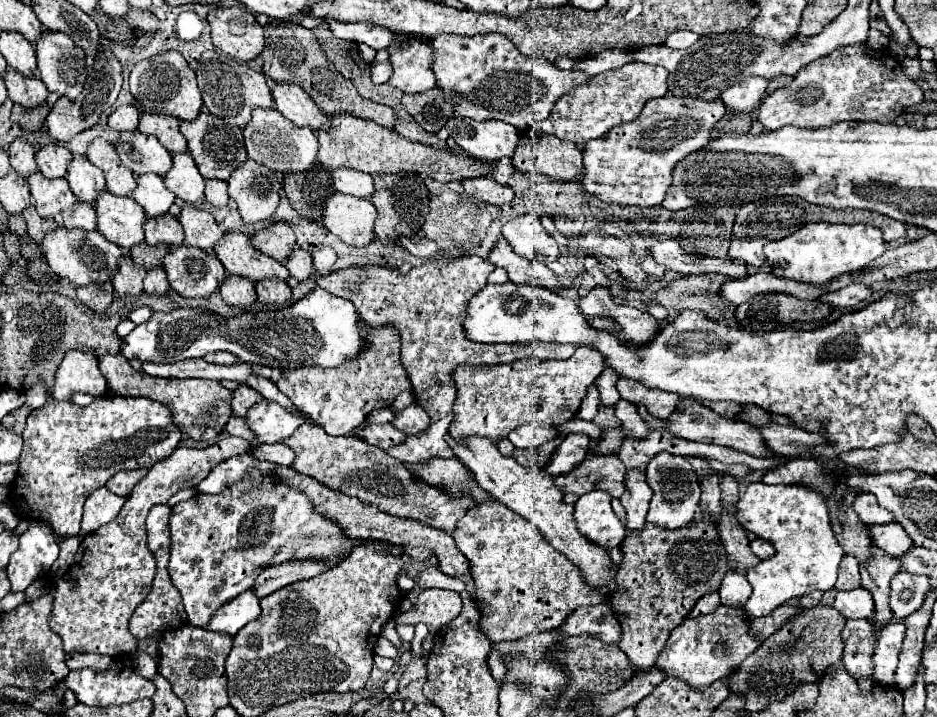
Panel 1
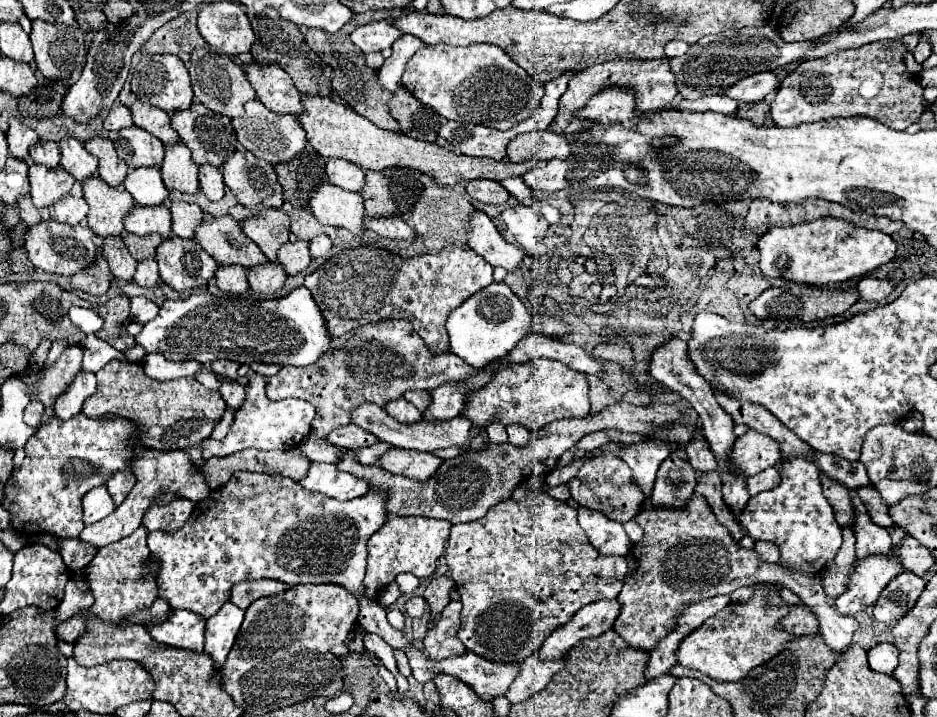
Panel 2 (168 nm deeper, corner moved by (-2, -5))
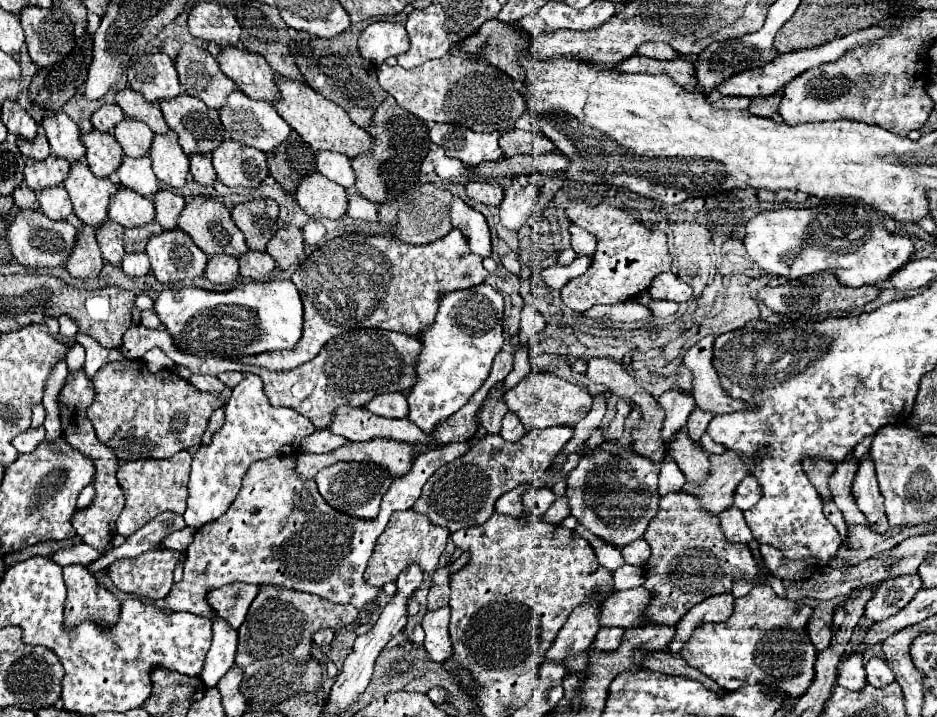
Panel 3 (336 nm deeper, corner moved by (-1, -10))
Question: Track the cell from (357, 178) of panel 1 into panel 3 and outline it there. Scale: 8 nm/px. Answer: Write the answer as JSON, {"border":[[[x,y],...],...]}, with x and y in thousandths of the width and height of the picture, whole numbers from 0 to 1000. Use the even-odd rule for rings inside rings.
{"border":[[[340,212],[338,215],[338,237],[351,248],[353,254],[375,262],[379,257],[379,240],[375,234],[375,226],[370,218],[360,212]]]}

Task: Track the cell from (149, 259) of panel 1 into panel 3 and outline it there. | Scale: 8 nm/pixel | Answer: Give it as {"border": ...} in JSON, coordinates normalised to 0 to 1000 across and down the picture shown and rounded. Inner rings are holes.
{"border":[[[168,310],[148,315],[148,318],[136,318],[133,321],[133,351],[155,351],[157,335],[163,326],[172,326],[172,324],[174,324],[174,318],[170,318]]]}

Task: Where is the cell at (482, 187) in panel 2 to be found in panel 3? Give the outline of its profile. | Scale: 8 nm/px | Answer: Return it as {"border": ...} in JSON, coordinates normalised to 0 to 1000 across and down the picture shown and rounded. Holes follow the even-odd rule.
{"border":[[[501,251],[496,265],[498,265],[501,276],[505,276],[507,282],[513,282],[513,285],[520,285],[520,287],[524,287],[524,285],[533,287],[537,279],[537,262],[533,257]]]}

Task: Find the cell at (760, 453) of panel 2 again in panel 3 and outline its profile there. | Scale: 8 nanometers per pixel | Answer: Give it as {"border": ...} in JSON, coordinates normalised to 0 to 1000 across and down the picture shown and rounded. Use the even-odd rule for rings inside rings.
{"border":[[[774,628],[772,633],[757,633],[757,667],[752,672],[733,672],[729,686],[737,686],[748,695],[750,709],[767,717],[782,703],[784,681],[789,669],[799,664],[799,644],[791,642],[789,630]]]}

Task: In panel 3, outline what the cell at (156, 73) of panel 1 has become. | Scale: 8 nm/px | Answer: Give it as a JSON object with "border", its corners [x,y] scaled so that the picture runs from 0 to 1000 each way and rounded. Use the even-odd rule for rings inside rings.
{"border":[[[159,75],[142,81],[136,98],[138,120],[150,128],[157,142],[182,139],[193,131],[191,106],[187,89],[176,75]]]}

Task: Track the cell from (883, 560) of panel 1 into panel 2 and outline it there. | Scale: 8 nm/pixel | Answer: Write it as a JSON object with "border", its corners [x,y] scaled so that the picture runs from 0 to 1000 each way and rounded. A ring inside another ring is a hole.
{"border":[[[914,682],[907,685],[909,710],[911,710],[911,746],[914,746],[914,777],[922,780],[926,774],[952,774],[952,752],[948,738],[931,729],[924,704],[916,693]]]}

